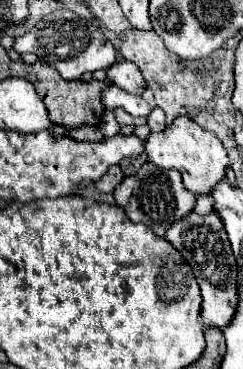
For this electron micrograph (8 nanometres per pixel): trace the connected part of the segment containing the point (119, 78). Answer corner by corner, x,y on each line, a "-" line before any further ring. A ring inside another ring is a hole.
117,61
107,69
107,77
121,89
125,89
131,95
141,95
147,89
145,77
141,69
135,63
129,61

